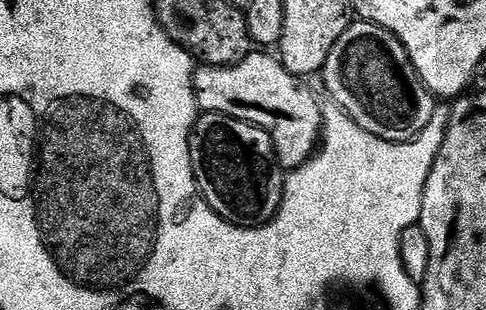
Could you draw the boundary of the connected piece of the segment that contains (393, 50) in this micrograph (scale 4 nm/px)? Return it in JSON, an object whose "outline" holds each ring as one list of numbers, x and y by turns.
{"outline":[[353,20,342,31,322,70,322,88,366,131,387,141,408,141,430,123,438,101,422,83,406,47,386,27]]}

